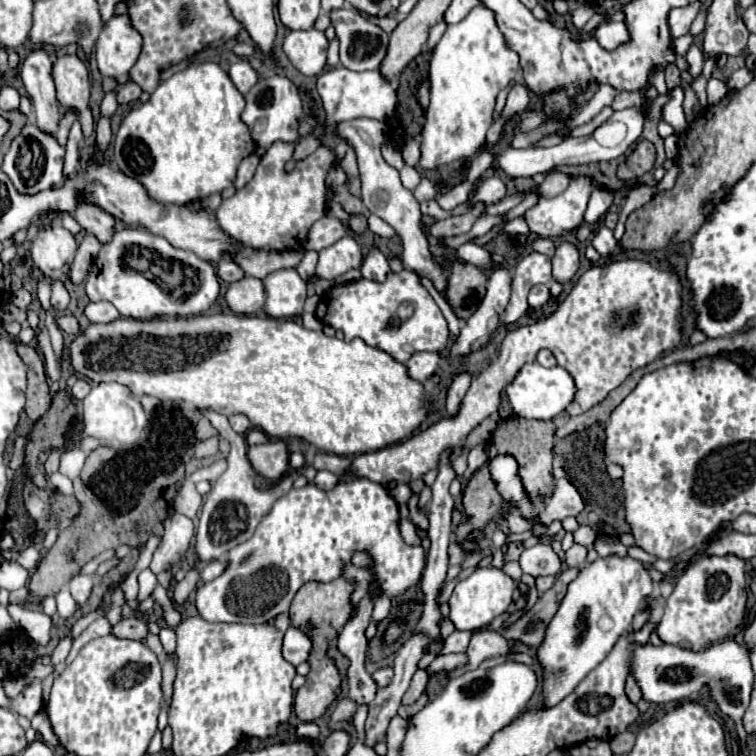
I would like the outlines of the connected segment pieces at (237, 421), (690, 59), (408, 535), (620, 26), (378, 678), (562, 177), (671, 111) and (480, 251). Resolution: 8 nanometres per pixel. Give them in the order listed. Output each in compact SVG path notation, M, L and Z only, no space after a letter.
M241 414L229 416L229 424L231 424L231 428L233 428L237 434L241 434L241 436L245 436L245 434L253 428L251 422L249 422L245 416L241 416Z
M691 46L689 48L689 52L687 52L687 56L685 56L685 60L687 60L687 64L689 64L689 72L691 72L691 76L693 76L693 80L695 78L699 78L701 76L701 72L703 72L703 66L705 66L705 58L703 58L703 50L699 48L699 46Z
M403 518L401 520L401 536L403 536L403 540L407 542L407 544L421 544L421 540L419 540L419 536L417 536L417 532L415 532L415 524L409 520L409 518Z
M607 20L607 22L599 24L599 28L595 30L595 38L601 42L601 46L605 50L615 50L619 44L629 40L629 32L627 32L625 22Z
M385 666L385 668L379 668L375 674L373 674L373 680L377 682L377 686L379 688L383 688L383 686L387 686L389 682L391 682L391 678L393 678L393 668L391 666Z
M549 172L547 178L543 180L543 184L539 186L537 194L543 194L543 196L547 196L547 198L557 196L557 194L565 192L565 188L569 186L569 182L571 182L571 176L569 176L569 174L563 174L563 172Z
M681 86L673 88L669 92L669 102L662 109L663 120L675 128L675 134L685 132L689 126L689 122L685 118L685 110L683 110L683 98L685 98L683 88Z
M461 244L457 248L457 254L463 262L469 262L481 270L493 270L495 268L495 262L491 260L491 252L477 246L477 244Z

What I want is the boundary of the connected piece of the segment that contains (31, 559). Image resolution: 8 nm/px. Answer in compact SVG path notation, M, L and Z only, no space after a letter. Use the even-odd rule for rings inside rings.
M29 546L29 548L25 548L25 550L21 550L19 554L17 554L17 558L15 558L15 562L19 564L19 566L23 566L25 570L35 570L35 566L39 564L39 558L41 558L41 554L39 554L39 550L35 548L35 546Z

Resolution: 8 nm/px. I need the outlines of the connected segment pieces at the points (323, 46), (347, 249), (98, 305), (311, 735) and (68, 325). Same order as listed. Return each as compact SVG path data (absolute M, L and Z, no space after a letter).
M293 30L283 42L283 52L289 62L305 76L319 76L327 66L327 48L329 40L325 32L311 30Z
M345 236L329 248L319 252L317 276L323 280L335 280L353 268L361 268L363 252L353 236Z
M89 302L85 308L85 316L89 318L89 322L111 322L119 318L119 312L109 302Z
M303 722L303 724L299 724L297 726L297 738L301 738L301 740L317 740L317 736L319 736L319 726L317 724L313 724L313 722Z
M63 314L63 316L59 316L59 318L57 318L57 326L59 326L63 332L73 334L73 336L77 336L77 334L81 332L79 322L77 322L75 316L71 316L71 314Z

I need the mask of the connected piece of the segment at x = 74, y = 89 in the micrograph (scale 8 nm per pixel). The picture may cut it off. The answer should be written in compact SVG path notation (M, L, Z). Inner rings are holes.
M77 56L55 58L53 80L57 86L57 100L65 108L75 108L81 112L83 136L92 134L94 132L94 120L89 108L91 84L89 84L87 66Z

